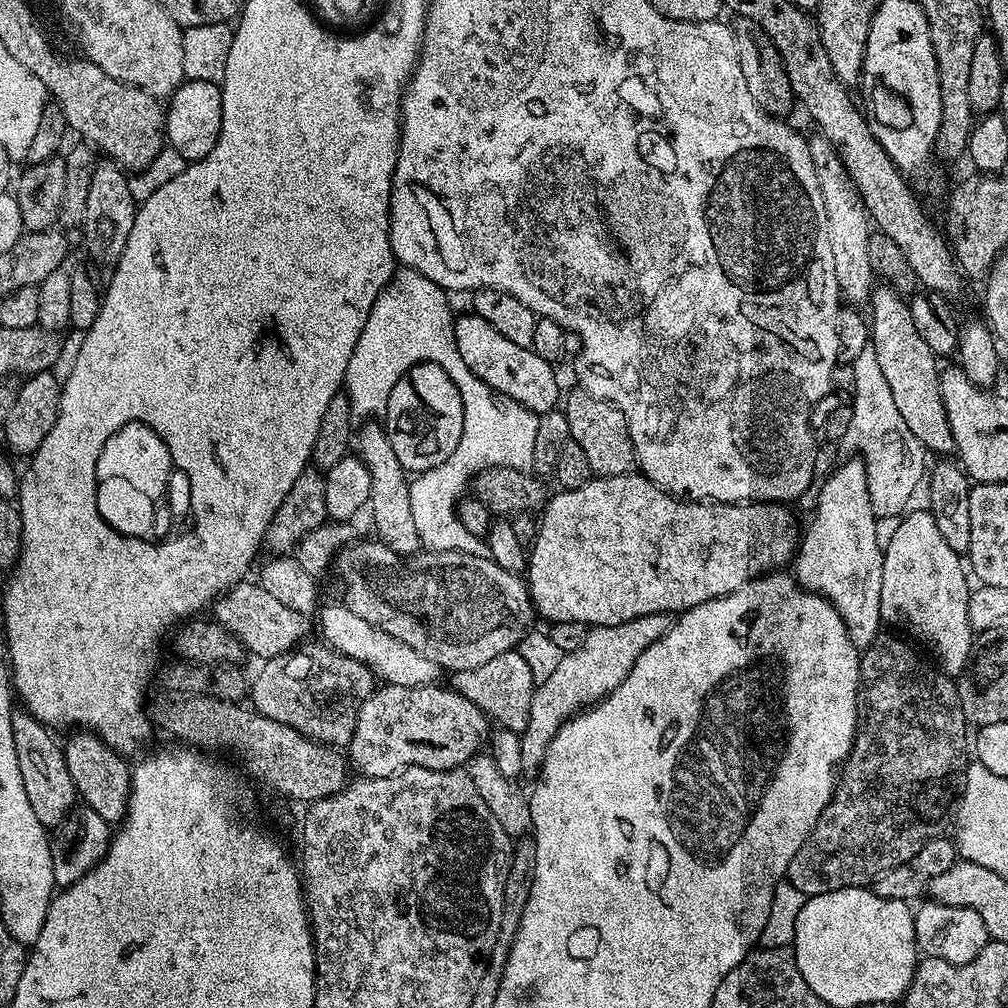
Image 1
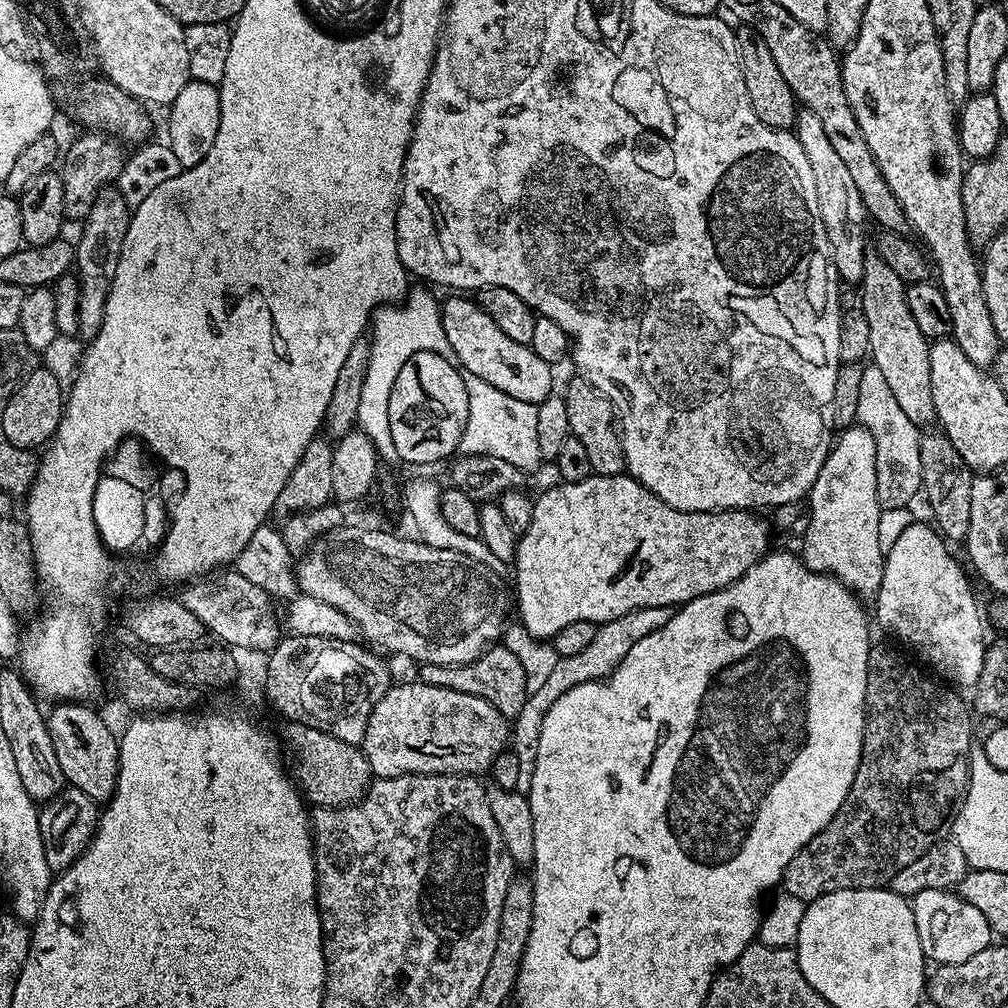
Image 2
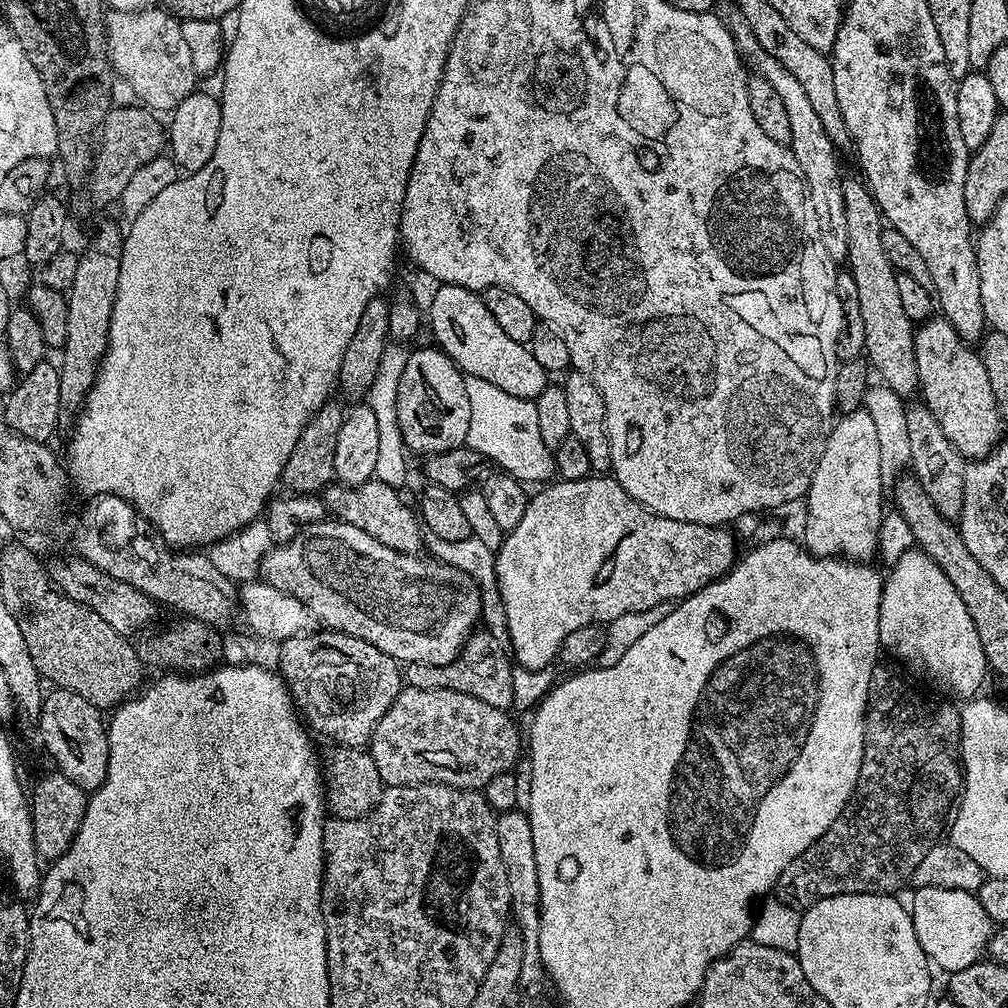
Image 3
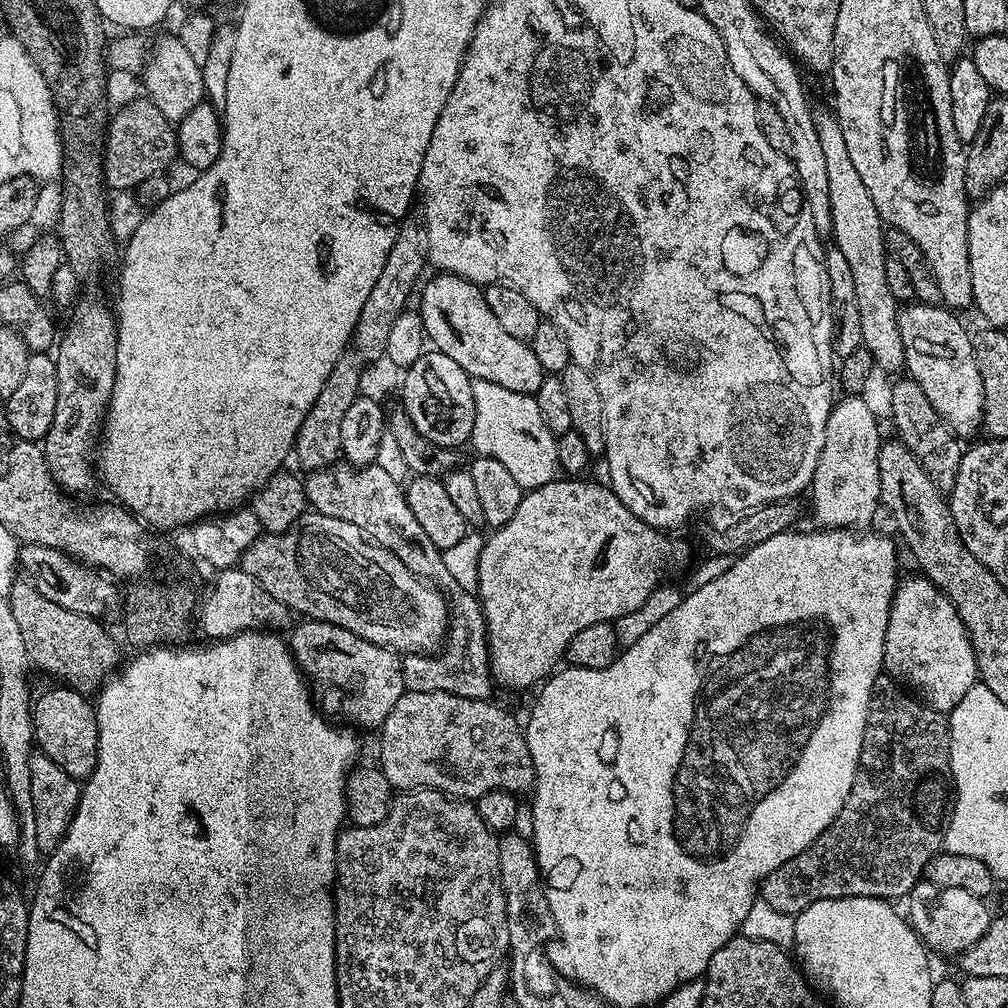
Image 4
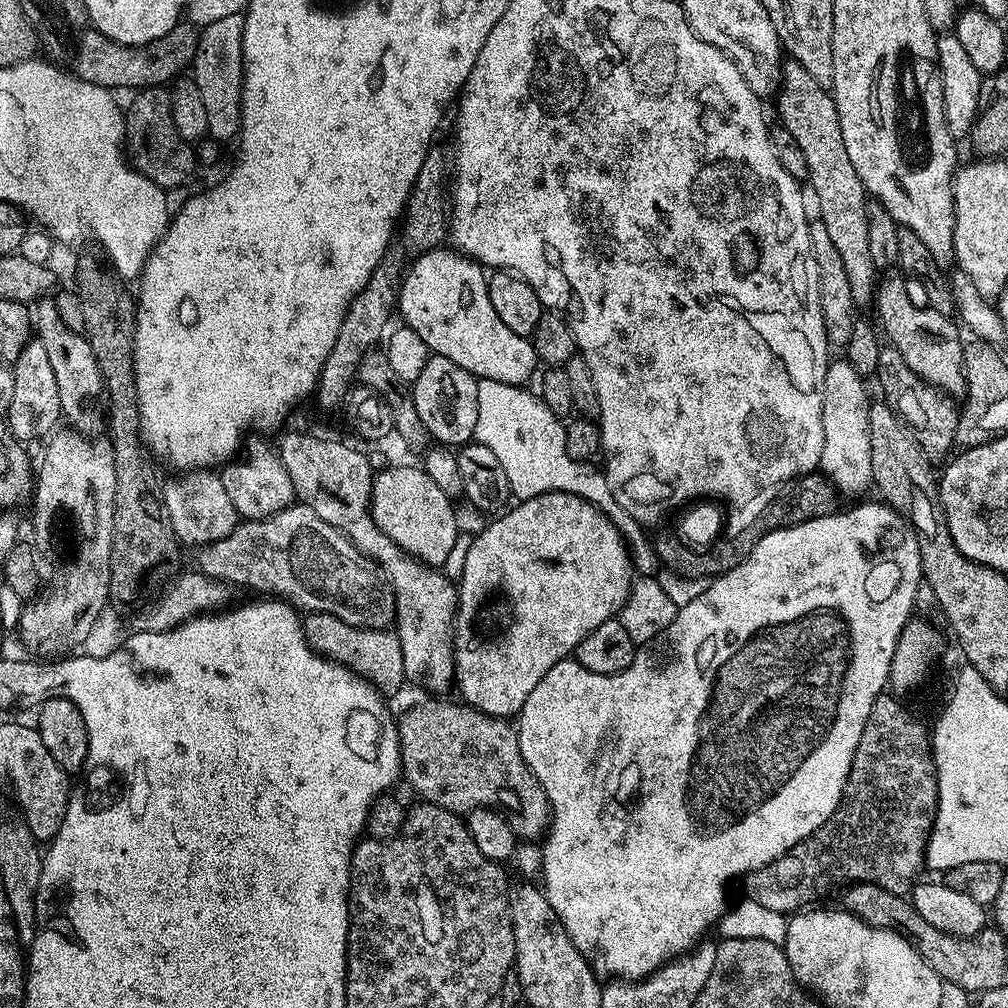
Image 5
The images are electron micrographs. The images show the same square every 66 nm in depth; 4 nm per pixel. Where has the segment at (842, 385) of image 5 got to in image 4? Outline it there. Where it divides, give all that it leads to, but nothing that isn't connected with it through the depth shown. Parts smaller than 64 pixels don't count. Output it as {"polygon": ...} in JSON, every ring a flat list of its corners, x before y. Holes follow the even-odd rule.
{"polygon":[[845,395,843,397,843,399,844,400,837,399,835,401,835,403,833,403,833,405,832,405,832,413,830,414,830,418,826,422,826,442,822,446,822,454,818,458,818,466,814,470,814,478,812,479,812,483,810,485,810,493,812,492,812,512,814,515,816,515,817,522,820,523,817,525,819,525,819,527,821,529,824,529,824,530,827,530,830,528,843,528,845,530,848,530,848,529,851,529,853,526,860,526,860,525,856,525,856,524,868,524,868,523,870,523,871,520,874,519,876,516,876,508,878,509,878,501,880,498,880,483,878,482,878,454,880,453,880,445,882,443,882,435,880,436,880,428,878,425,876,425,876,416,874,413,872,413,871,406,868,405,866,401,864,401,865,397,863,395,859,395,859,396]]}

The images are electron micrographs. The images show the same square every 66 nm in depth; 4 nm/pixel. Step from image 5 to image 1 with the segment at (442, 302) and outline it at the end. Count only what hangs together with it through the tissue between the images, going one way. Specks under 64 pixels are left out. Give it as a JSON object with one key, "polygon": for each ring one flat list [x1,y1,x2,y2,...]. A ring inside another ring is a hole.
{"polygon":[[457,315,450,328,451,339,456,342,456,352,462,354,462,362,466,362,466,366,470,366,478,379,486,382,486,386,514,398,514,402,526,406,526,410,537,414,553,411,562,400,560,384,556,381,557,369,538,358,538,354,531,348,514,346,514,342,498,334,498,330,494,330,486,318,467,315]]}

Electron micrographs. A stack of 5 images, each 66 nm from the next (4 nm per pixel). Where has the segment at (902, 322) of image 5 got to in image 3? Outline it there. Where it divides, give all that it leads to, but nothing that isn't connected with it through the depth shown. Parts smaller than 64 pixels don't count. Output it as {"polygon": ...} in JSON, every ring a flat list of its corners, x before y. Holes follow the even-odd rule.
{"polygon":[[929,318,915,329,914,358,918,366,919,395,934,418,938,418,942,434,969,461,990,455,1002,439,1002,421,996,395,986,378,986,366,979,355,961,340,948,320]]}

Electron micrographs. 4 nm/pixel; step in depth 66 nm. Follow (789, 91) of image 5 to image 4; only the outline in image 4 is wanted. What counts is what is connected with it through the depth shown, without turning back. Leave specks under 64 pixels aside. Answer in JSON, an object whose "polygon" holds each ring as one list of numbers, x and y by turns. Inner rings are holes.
{"polygon":[[831,111,815,113,818,142,822,142,822,158,826,158,828,193,832,207,831,237,834,247,842,250,854,277,854,291,858,298,858,319,862,322,863,347,870,350,877,369,882,373,901,371,904,368,904,343,898,330,900,308,886,282,886,261,889,255,884,247,886,225,870,198,870,190,862,183,858,169,846,150,846,138,842,138,842,126]]}

